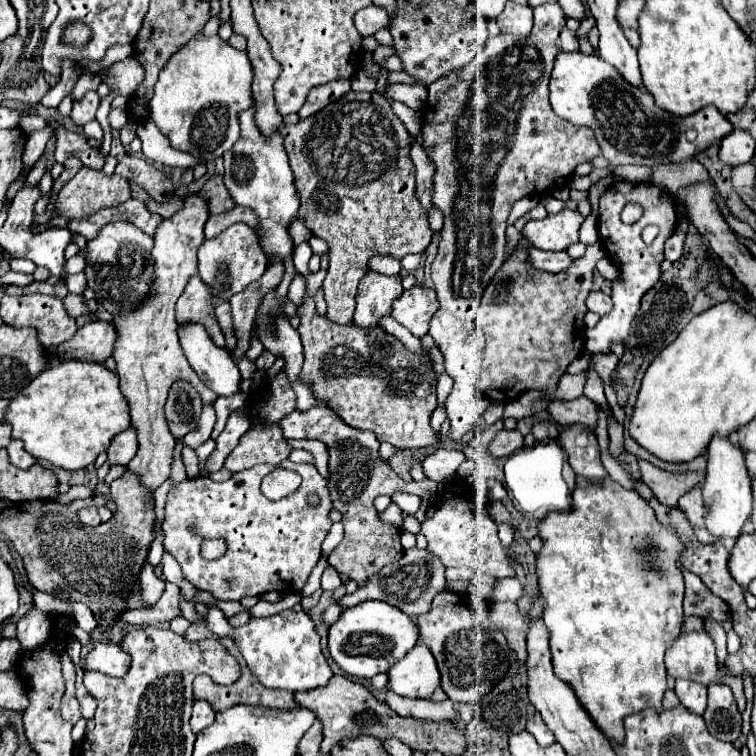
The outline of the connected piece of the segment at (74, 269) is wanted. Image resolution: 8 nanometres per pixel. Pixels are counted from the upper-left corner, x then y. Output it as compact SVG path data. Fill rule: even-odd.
M77 253L75 257L65 261L65 275L73 275L73 273L81 273L83 271L83 253Z

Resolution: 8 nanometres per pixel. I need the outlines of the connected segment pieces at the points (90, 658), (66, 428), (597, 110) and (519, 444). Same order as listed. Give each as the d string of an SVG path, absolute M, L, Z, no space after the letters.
M95 643L95 647L83 661L85 669L101 671L115 677L123 677L129 669L129 663L131 657L127 657L127 653L123 653L123 649L119 649L119 645L115 643Z
M77 359L57 361L47 365L43 373L39 373L29 385L25 385L7 405L3 423L11 425L11 439L19 439L25 445L25 451L35 459L43 459L55 467L79 471L87 465L95 463L97 455L107 451L111 437L121 433L129 425L129 409L127 399L119 389L117 373L109 371L103 363L85 363Z
M559 53L555 57L549 91L551 107L559 117L595 131L603 157L609 161L609 171L629 163L653 167L685 161L703 153L709 145L719 143L733 131L729 119L713 105L689 117L675 117L659 109L647 91L629 85L613 65L595 53Z
M501 429L489 443L489 453L493 457L509 457L519 449L523 449L523 435L517 429Z

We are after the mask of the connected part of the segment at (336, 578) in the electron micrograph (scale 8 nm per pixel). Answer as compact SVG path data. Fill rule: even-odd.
M327 567L325 571L323 571L323 575L321 575L321 589L323 591L333 591L333 589L337 589L337 587L341 587L341 575L337 573L337 569L335 567Z

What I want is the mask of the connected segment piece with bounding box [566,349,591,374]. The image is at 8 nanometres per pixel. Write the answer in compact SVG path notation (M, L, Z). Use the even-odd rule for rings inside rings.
M587 349L578 357L575 359L567 368L566 373L569 374L577 374L581 371L586 370L586 368L589 365L591 358L591 352L589 352Z

